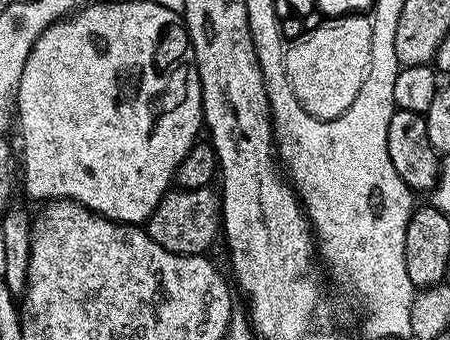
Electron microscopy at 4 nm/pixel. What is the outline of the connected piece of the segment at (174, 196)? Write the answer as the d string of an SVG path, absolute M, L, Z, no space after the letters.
M204 186L203 188L170 189L163 196L163 200L155 208L155 212L149 217L147 229L151 240L167 252L176 254L204 255L205 250L213 246L213 241L218 241L221 227L221 200L216 189Z

